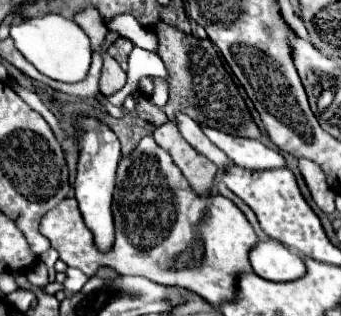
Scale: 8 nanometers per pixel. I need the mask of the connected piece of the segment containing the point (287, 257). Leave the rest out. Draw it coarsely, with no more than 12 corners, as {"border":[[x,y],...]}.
{"border":[[259,241],[249,253],[267,281],[295,281],[305,261],[277,241]]}

